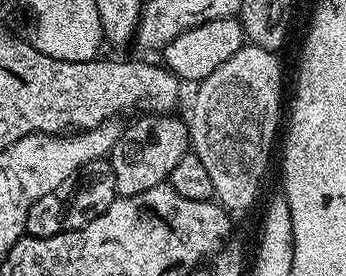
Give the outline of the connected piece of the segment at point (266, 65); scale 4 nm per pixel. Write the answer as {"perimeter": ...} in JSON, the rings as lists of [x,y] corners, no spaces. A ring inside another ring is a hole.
{"perimeter":[[[244,45],[222,68],[210,72],[203,82],[195,87],[196,99],[192,102],[192,118],[190,117],[190,150],[202,160],[206,172],[216,189],[215,201],[225,210],[237,212],[252,206],[260,194],[260,181],[268,170],[268,161],[272,158],[272,145],[277,145],[278,135],[282,130],[282,114],[280,105],[285,105],[284,74],[280,71],[280,62],[273,51]]]}

